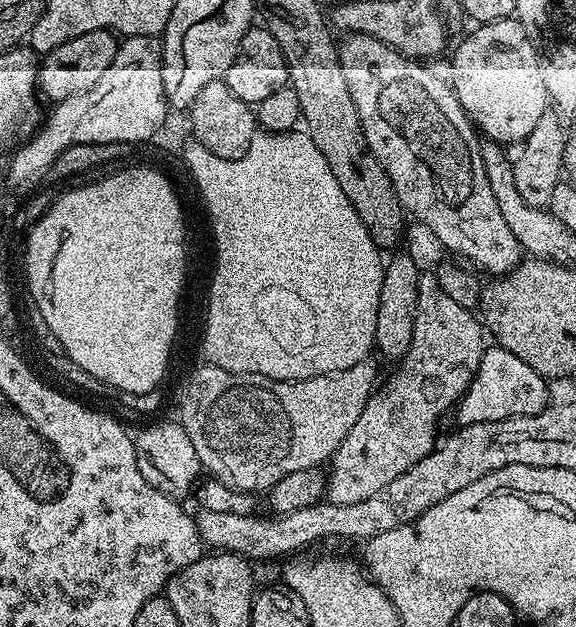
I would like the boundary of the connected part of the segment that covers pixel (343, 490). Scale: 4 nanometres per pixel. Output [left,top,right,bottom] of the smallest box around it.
[326,272,486,504]

